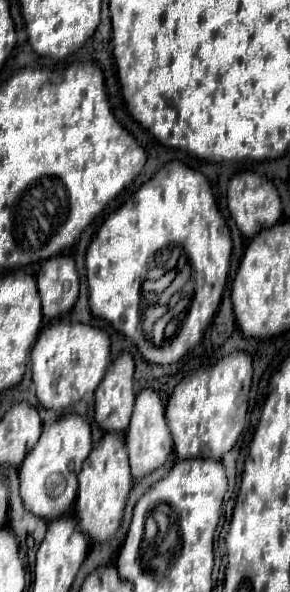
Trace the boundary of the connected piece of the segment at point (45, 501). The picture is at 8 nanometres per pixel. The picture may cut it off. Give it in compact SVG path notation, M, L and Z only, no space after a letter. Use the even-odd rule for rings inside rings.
M67 415L55 421L53 425L45 425L41 439L19 467L21 497L25 509L35 517L45 519L47 523L67 515L73 509L77 497L77 475L81 473L83 463L89 457L91 449L93 449L91 427L83 417Z

